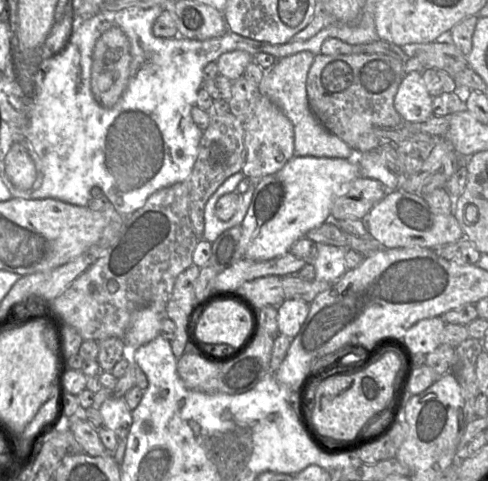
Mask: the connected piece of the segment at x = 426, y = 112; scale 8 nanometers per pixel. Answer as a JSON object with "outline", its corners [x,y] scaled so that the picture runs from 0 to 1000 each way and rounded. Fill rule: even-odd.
{"outline":[[[844,148],[826,160],[807,202],[807,222],[828,254],[861,256],[887,241],[885,210],[865,150]]]}

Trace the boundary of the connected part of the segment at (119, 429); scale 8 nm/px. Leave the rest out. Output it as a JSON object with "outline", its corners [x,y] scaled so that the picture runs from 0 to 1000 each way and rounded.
{"outline":[[[223,825],[205,844],[211,886],[232,896],[244,915],[258,913],[270,884],[270,852],[252,825]]]}

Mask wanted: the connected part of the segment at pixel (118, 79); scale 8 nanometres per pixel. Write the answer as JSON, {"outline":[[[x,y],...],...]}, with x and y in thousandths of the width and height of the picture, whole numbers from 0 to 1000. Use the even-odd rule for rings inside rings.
{"outline":[[[242,56],[217,62],[195,89],[186,135],[186,187],[211,222],[232,222],[258,187],[266,129],[258,71]]]}

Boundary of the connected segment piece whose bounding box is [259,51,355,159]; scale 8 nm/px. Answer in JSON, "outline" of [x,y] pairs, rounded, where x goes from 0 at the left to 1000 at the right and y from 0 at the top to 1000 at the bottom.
{"outline":[[[619,106],[570,123],[557,141],[541,146],[531,175],[535,198],[549,202],[600,258],[605,322],[725,331],[727,312],[670,270],[633,220],[627,166],[643,119],[635,106]]]}

